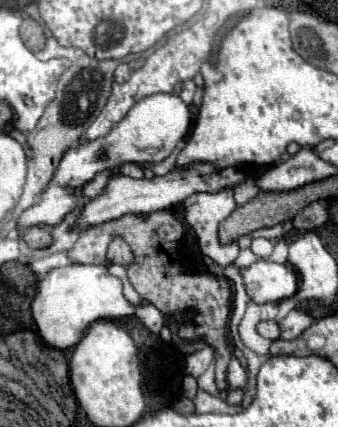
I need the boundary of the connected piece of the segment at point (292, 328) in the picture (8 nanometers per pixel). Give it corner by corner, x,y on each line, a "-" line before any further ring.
290,311
286,319
280,321
280,329
282,329
282,339
296,339
304,329
308,329
314,323
314,319
310,315
306,315
304,311

